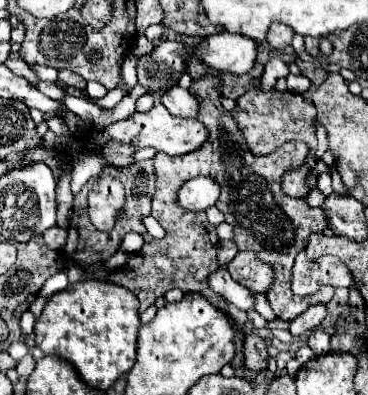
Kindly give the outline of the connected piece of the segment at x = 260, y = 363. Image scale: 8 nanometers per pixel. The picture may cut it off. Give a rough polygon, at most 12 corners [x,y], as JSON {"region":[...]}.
{"region":[[259,335],[245,339],[245,367],[267,371],[269,355]]}

